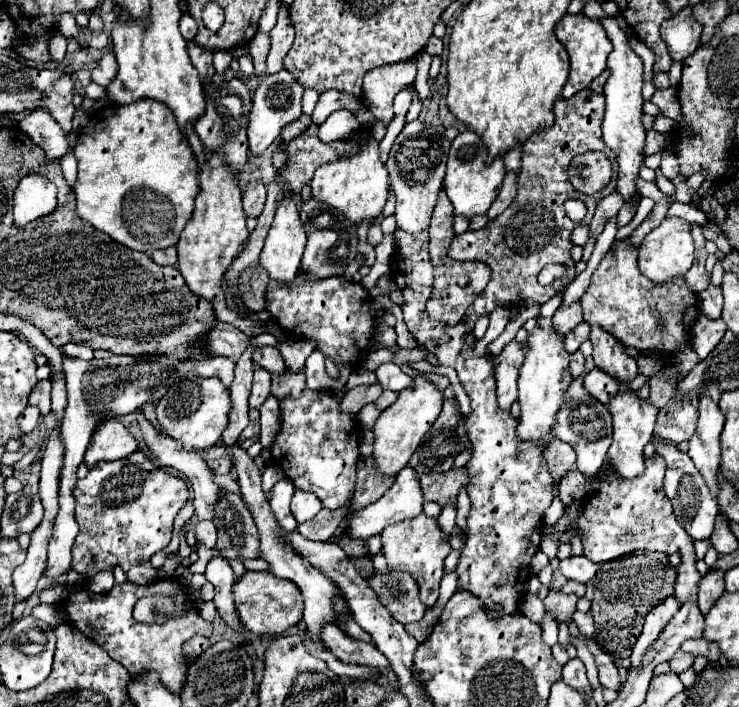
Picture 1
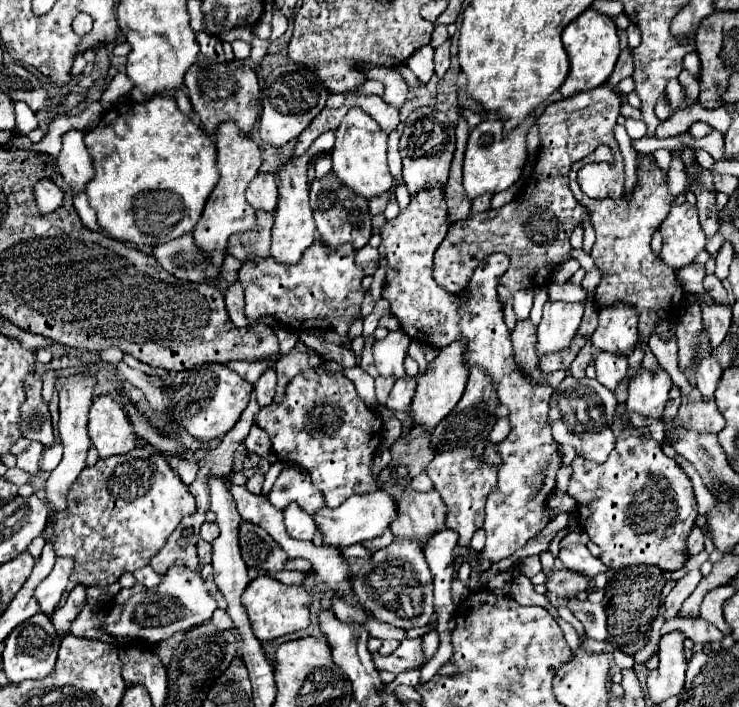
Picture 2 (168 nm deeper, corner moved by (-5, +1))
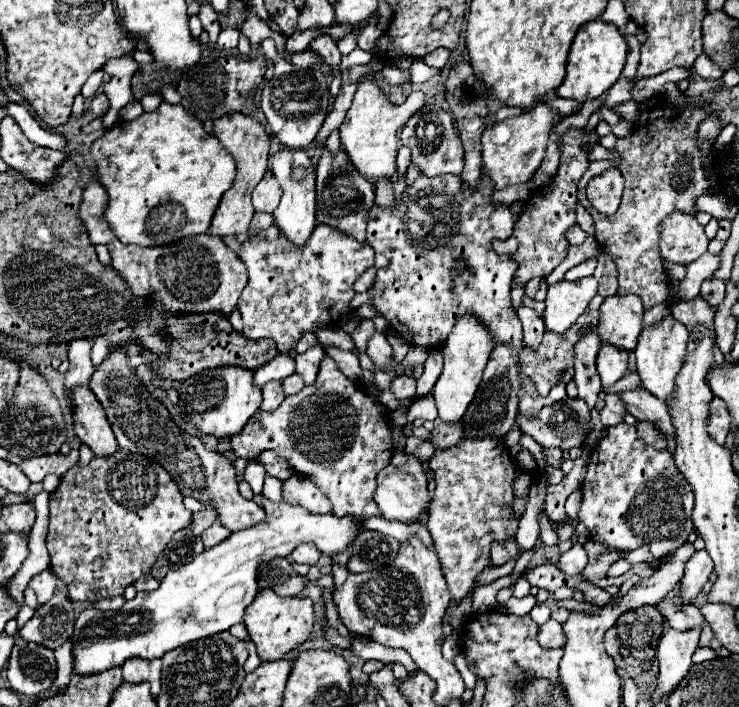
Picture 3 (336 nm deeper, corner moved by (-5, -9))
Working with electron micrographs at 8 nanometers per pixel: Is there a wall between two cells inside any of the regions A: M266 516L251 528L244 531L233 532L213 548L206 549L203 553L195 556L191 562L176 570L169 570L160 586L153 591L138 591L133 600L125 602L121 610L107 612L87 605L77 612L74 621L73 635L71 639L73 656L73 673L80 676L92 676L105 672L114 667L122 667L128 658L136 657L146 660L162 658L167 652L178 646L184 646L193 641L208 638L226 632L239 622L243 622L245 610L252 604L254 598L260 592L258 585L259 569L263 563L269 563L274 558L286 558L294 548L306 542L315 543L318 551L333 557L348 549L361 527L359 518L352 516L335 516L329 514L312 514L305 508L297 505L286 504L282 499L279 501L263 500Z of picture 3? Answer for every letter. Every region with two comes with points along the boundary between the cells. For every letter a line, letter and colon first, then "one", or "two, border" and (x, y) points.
A: one

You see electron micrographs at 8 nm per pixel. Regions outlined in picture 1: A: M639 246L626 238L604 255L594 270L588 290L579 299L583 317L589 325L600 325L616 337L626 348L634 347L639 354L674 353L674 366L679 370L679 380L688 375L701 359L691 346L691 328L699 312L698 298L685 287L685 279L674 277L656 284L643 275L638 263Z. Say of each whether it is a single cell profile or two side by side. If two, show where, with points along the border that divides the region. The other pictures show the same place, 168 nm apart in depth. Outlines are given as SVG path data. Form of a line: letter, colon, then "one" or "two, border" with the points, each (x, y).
A: one

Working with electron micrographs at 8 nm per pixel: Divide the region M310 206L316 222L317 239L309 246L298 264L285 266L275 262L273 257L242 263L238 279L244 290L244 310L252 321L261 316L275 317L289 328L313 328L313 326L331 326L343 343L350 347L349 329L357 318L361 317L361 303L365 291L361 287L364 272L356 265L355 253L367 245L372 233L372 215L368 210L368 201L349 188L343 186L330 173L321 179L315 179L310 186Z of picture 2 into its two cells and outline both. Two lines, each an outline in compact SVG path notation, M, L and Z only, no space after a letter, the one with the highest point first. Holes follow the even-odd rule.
M330 173L321 179L315 179L310 186L310 206L316 222L317 238L328 250L337 250L345 244L353 245L355 251L367 245L372 233L372 215L368 210L368 201L349 188L343 186Z
M317 238L313 241L313 245L305 250L298 264L281 265L275 262L273 257L242 263L238 279L244 290L244 310L247 318L255 321L264 315L273 316L276 321L281 320L289 328L331 326L341 338L343 347L350 347L353 343L349 340L349 329L353 322L361 317L361 303L366 293L361 287L364 272L356 265L355 253L353 245L347 244L337 250L328 250Z

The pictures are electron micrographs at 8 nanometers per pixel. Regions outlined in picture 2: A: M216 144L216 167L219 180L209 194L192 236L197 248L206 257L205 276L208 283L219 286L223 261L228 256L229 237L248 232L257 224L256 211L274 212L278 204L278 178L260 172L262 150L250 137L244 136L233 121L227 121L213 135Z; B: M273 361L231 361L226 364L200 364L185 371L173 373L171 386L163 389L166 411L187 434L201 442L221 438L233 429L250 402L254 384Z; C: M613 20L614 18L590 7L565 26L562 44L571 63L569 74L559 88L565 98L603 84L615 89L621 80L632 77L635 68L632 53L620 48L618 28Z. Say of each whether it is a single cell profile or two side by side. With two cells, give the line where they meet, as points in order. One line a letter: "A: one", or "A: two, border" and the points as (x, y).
A: two, border (258, 170), (248, 183), (244, 194), (244, 198), (255, 211)
B: two, border (225, 365), (240, 377), (253, 384)
C: two, border (622, 50), (617, 56), (606, 83)

